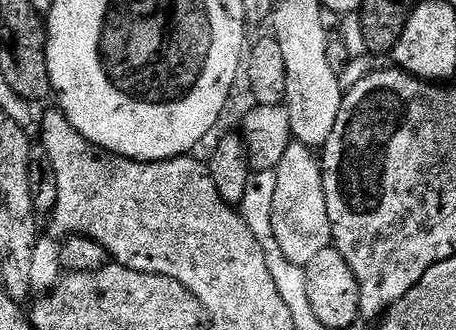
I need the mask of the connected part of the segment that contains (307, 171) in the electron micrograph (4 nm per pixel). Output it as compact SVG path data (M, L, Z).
M291 141L276 171L276 200L272 200L272 232L280 252L297 266L305 268L324 248L332 245L334 233L328 220L324 180L319 155L313 149Z

